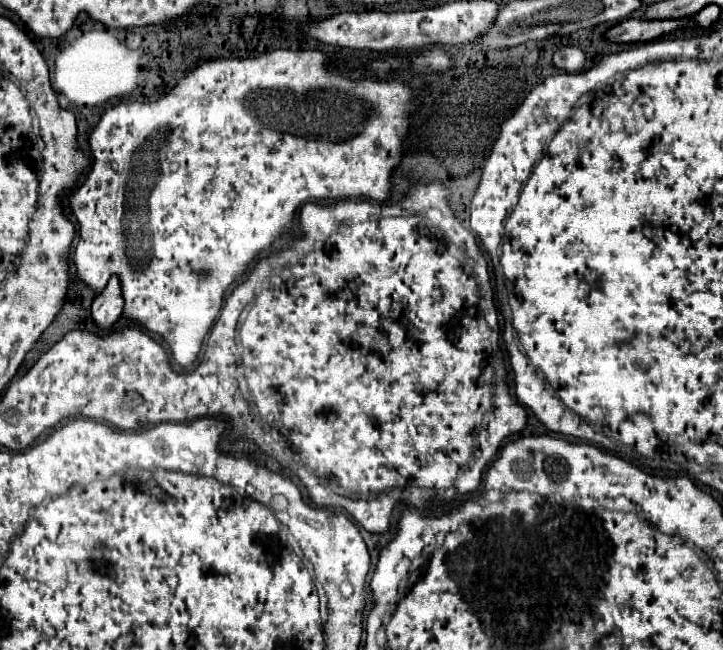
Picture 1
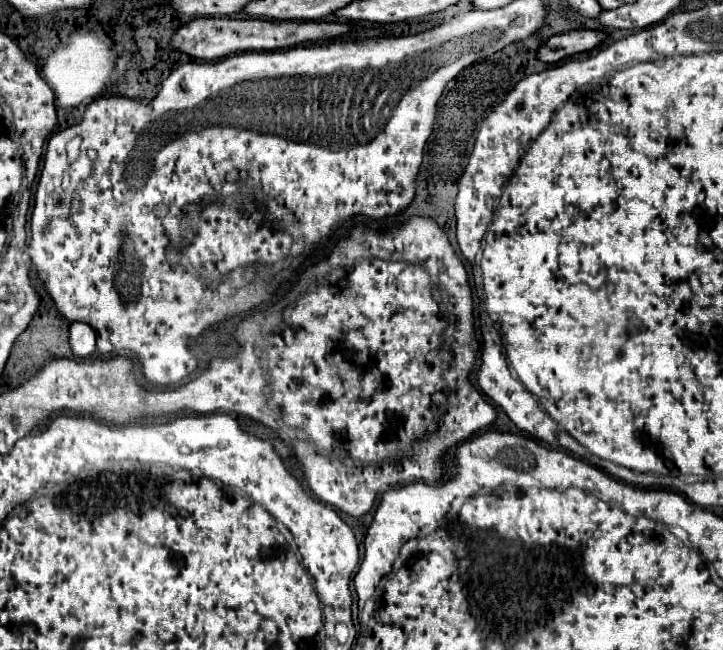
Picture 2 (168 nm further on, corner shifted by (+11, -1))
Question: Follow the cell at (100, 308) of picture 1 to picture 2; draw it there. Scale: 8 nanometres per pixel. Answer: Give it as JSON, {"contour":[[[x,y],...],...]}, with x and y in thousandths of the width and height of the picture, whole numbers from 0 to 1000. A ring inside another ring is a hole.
{"contour":[[[100,495],[97,502],[97,532],[105,551],[122,551],[133,542],[133,511],[119,495]]]}

